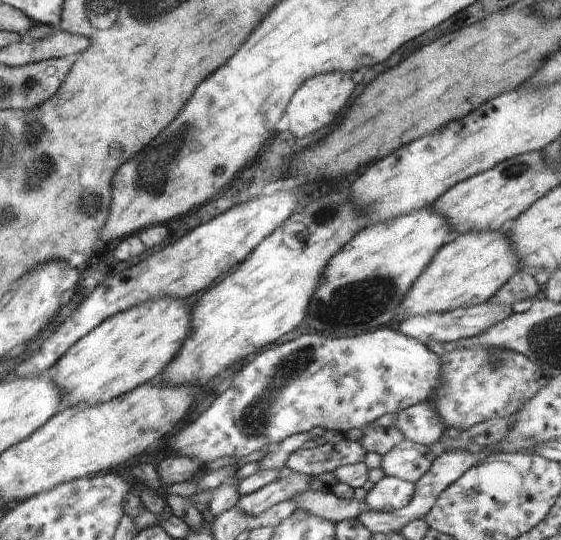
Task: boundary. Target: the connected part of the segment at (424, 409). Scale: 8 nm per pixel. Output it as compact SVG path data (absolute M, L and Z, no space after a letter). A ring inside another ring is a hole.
M428 401L420 402L400 412L395 426L406 440L425 446L439 441L446 430L443 419Z

